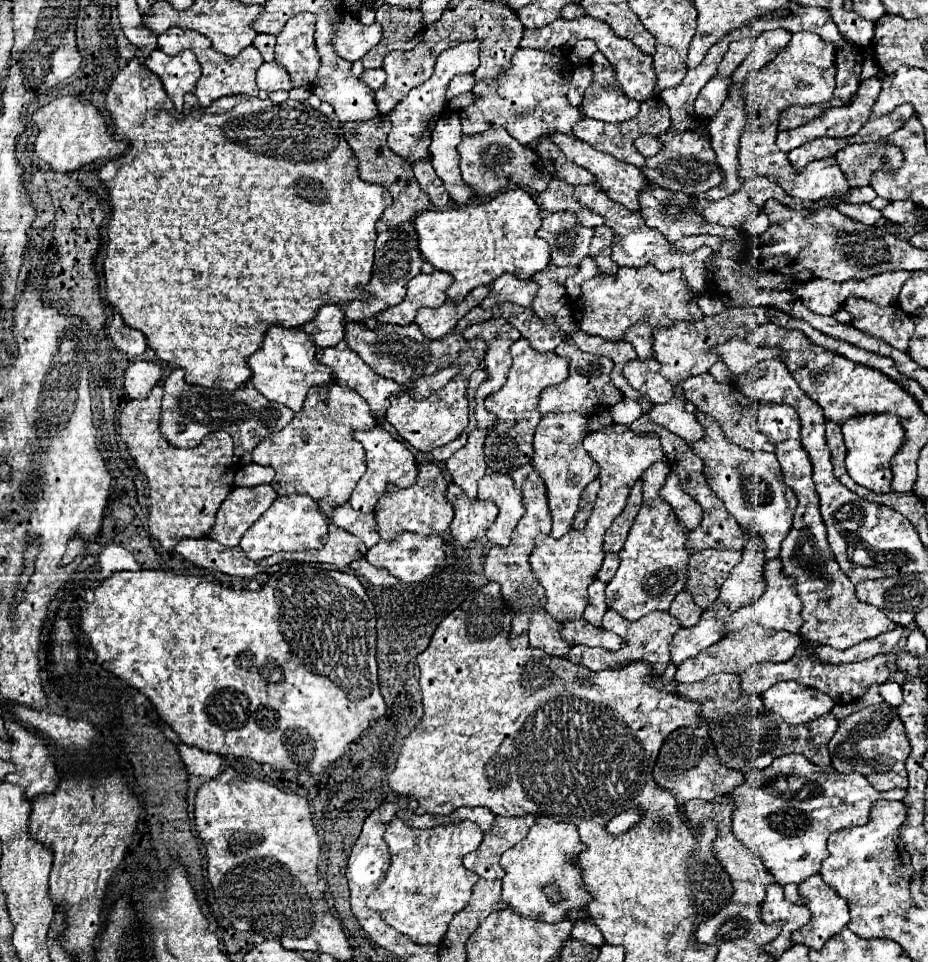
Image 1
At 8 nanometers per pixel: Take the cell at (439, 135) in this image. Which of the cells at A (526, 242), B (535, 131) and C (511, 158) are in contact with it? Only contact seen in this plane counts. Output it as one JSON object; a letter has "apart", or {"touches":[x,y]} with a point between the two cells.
{"A":{"touches":[462,204]},"B":{"touches":[460,124]},"C":{"touches":[460,169]}}

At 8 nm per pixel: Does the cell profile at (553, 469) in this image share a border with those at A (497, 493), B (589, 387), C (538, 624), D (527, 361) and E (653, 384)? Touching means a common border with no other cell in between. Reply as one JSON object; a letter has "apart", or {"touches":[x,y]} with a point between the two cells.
{"A":"apart","B":{"touches":[567,412]},"C":{"touches":[546,495]},"D":{"touches":[533,438]},"E":"apart"}

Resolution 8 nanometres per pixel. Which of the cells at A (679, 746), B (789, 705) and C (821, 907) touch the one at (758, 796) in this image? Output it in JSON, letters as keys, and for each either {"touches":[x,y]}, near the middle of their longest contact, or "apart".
{"A":{"touches":[737,785]},"B":"apart","C":{"touches":[808,877]}}

